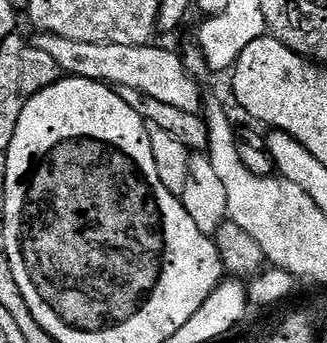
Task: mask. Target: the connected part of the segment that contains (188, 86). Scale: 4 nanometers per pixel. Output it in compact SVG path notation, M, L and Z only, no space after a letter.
M51 32L41 33L36 40L40 50L44 50L62 68L66 76L79 76L89 80L103 81L115 89L132 86L148 98L157 98L168 106L179 110L201 113L204 108L204 95L198 89L199 81L186 69L186 61L181 55L169 52L166 48L154 48L153 43L140 46L108 46L92 42L72 42L72 38L60 38Z

